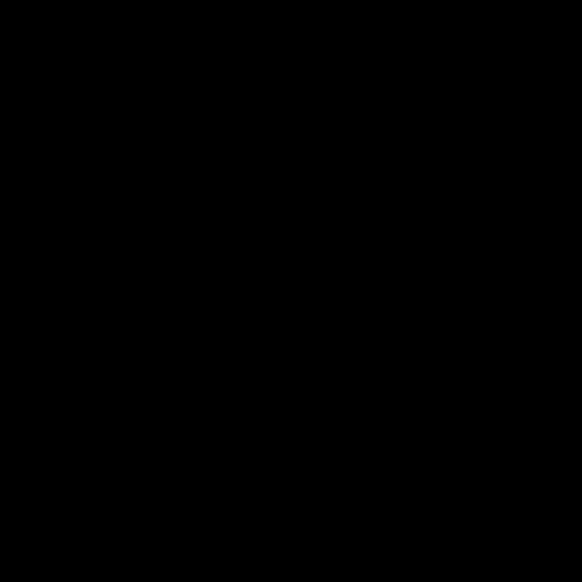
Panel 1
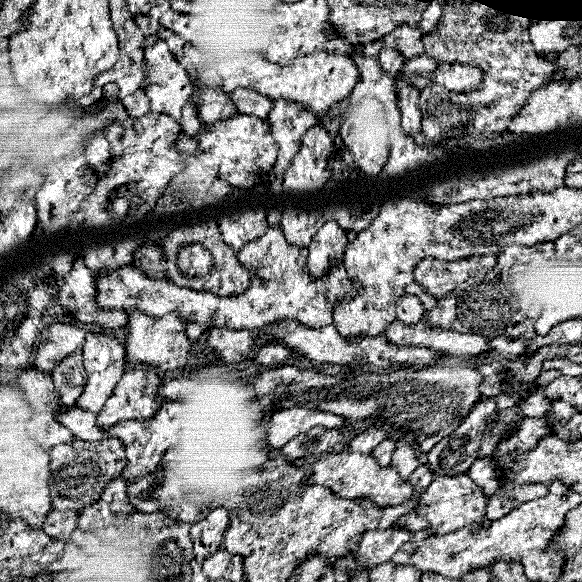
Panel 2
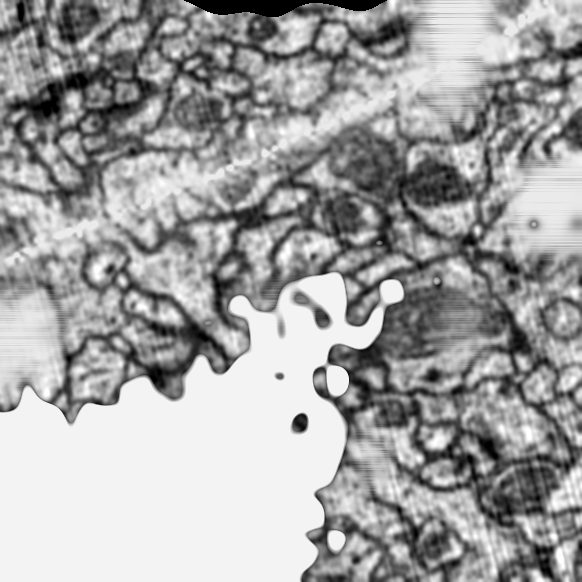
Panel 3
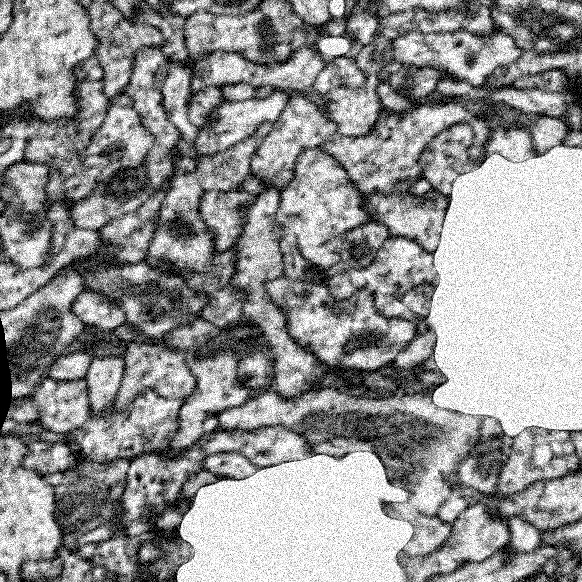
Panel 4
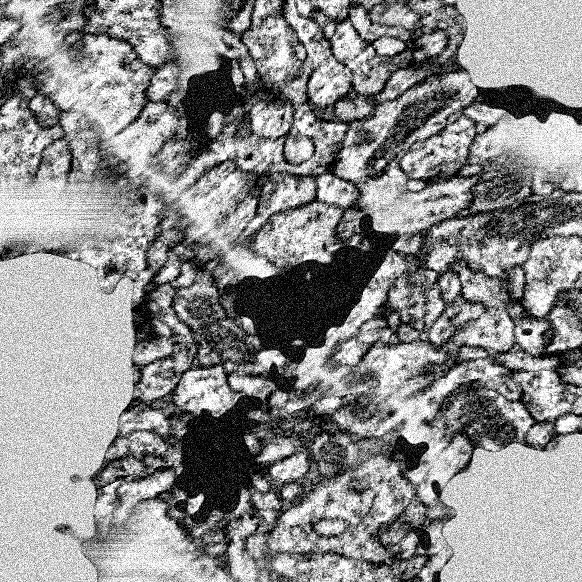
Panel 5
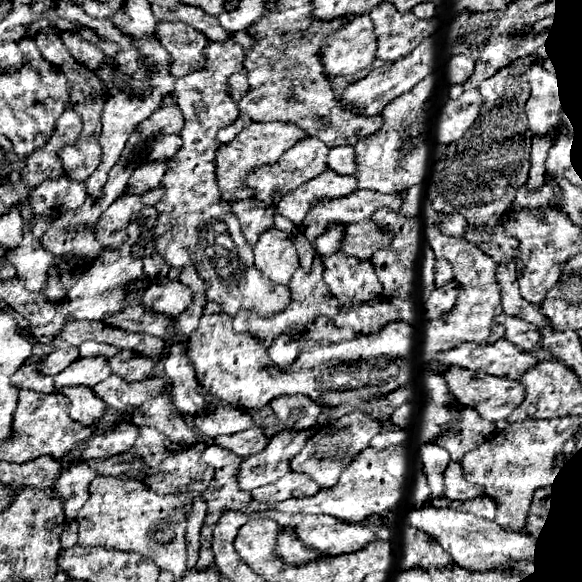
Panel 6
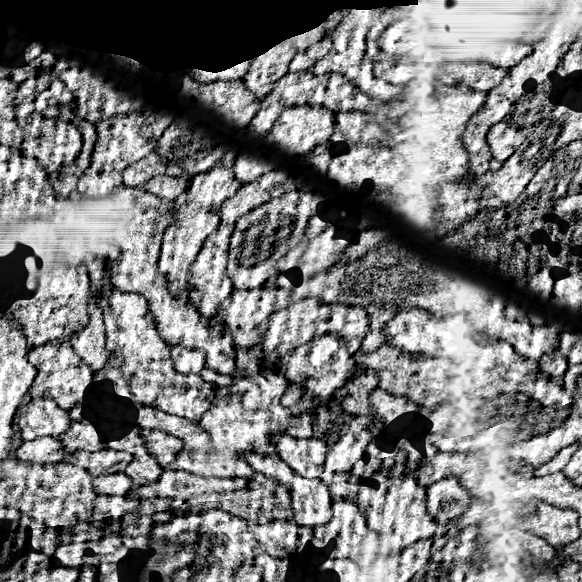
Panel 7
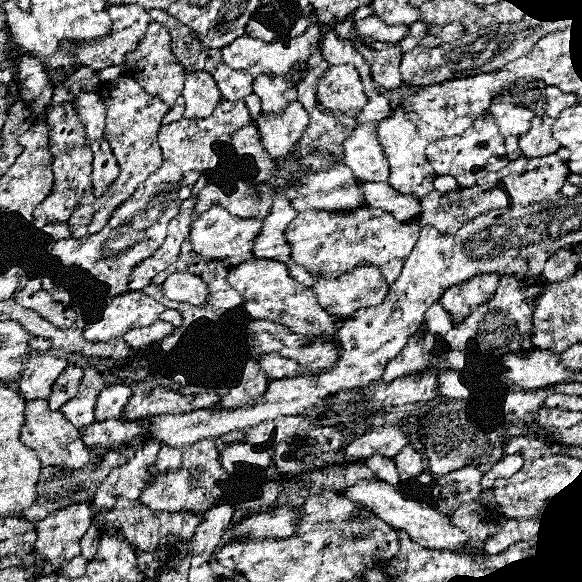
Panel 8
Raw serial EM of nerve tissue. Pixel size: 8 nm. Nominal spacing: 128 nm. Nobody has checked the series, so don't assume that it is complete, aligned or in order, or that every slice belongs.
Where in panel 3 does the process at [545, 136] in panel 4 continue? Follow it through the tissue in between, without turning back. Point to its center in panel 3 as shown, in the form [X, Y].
[519, 121]

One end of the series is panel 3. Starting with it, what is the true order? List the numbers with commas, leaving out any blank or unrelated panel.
3, 7, 6, 5, 8, 2, 4

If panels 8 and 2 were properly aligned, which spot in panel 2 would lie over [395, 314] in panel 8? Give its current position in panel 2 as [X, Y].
[369, 290]

